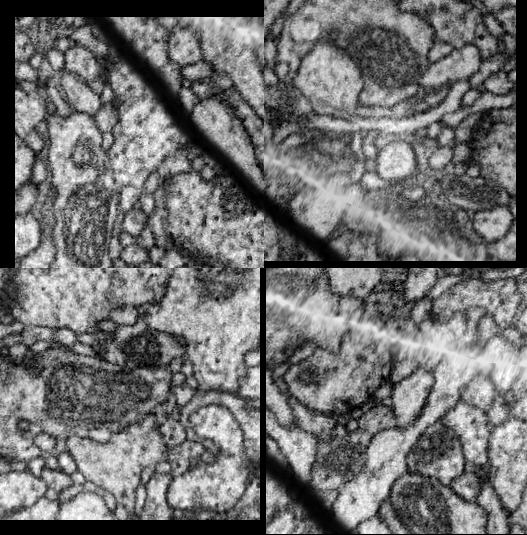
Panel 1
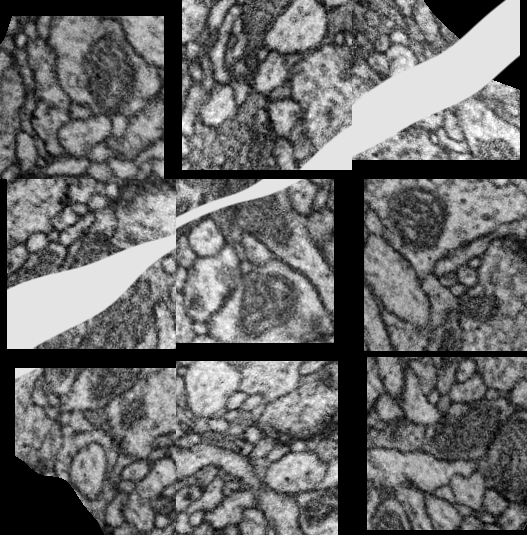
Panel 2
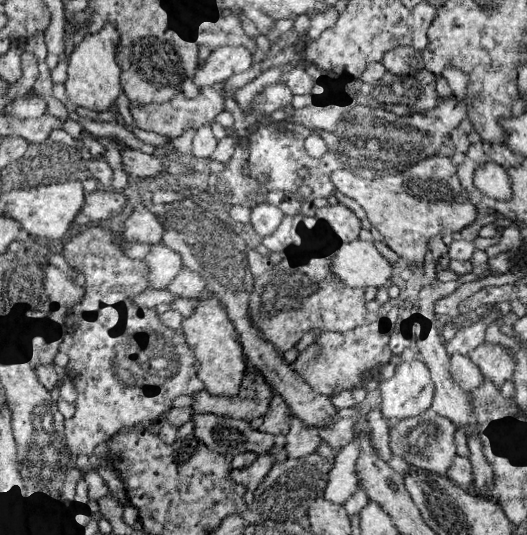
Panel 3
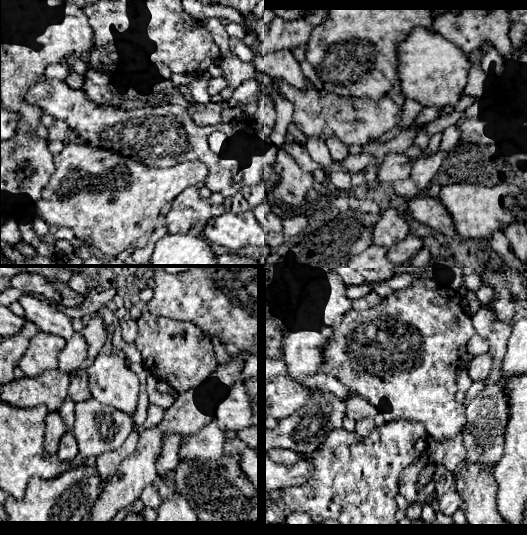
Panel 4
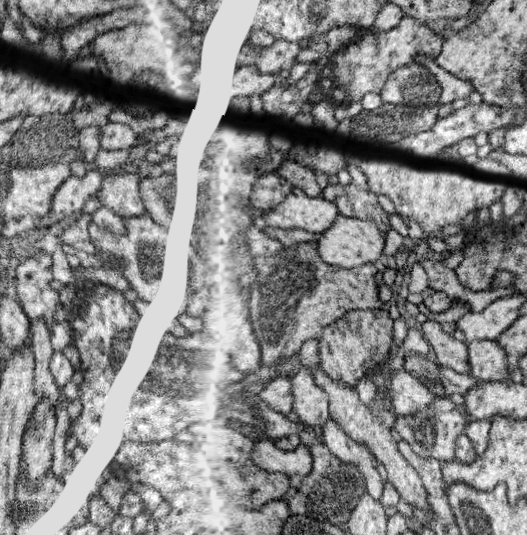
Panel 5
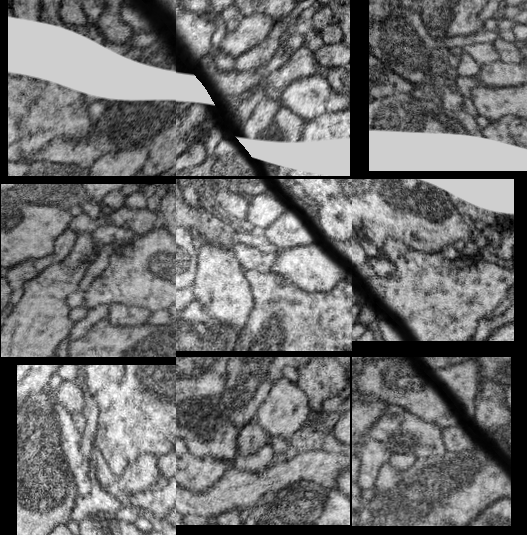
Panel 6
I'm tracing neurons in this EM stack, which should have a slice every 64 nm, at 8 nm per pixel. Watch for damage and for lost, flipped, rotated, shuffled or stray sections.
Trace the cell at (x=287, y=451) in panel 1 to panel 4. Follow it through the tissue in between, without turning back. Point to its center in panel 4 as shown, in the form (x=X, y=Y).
(x=207, y=445)

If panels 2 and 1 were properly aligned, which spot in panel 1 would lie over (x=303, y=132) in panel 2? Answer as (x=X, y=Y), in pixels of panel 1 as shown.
(x=154, y=25)

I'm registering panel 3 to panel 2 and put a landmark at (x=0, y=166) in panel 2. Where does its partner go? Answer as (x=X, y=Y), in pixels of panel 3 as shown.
(x=298, y=10)

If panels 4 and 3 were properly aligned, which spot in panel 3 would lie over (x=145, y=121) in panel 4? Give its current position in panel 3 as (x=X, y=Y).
(x=382, y=126)

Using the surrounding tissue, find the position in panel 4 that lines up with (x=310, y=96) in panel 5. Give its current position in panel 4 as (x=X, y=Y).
(x=221, y=63)

